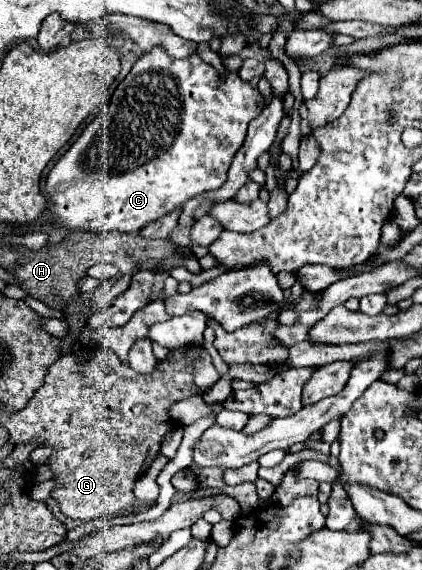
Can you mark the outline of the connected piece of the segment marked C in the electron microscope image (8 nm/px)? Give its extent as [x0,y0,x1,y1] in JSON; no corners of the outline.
[47,47,265,233]

